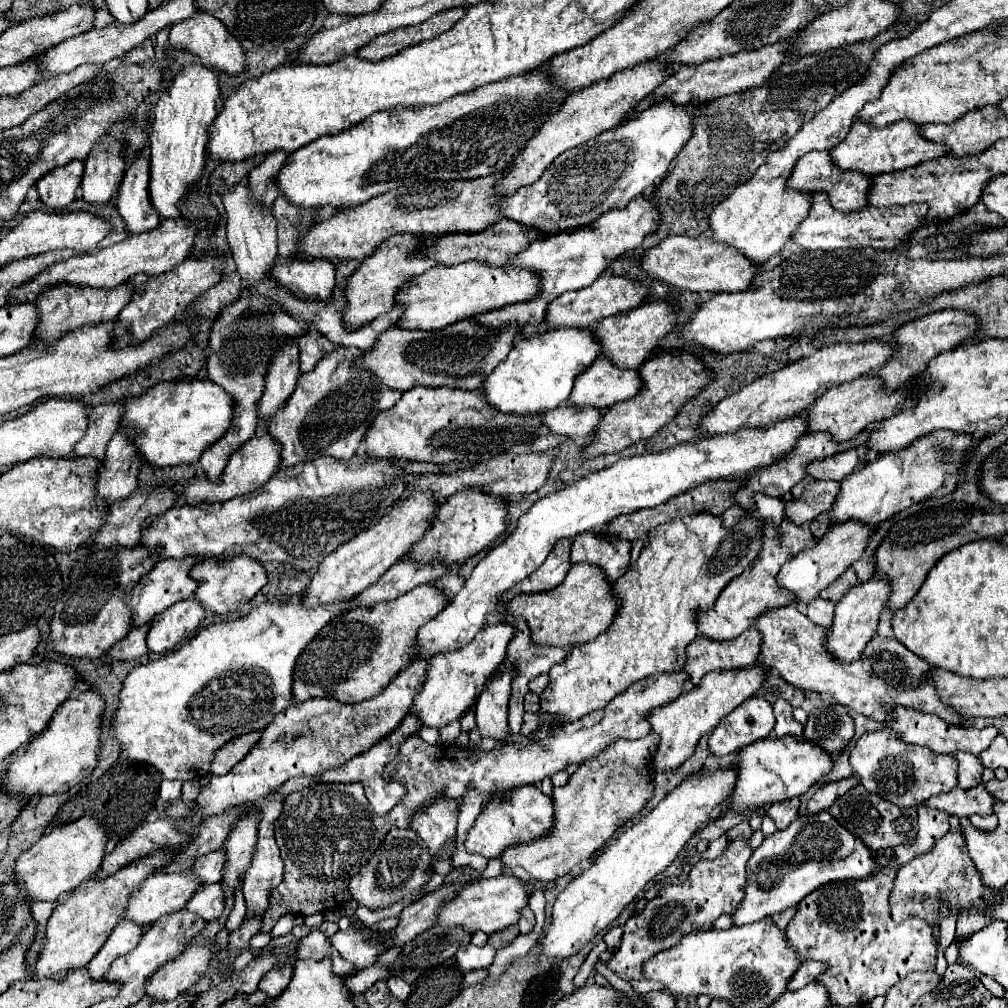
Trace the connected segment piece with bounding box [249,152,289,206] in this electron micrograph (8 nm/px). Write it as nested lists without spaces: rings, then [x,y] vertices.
[[[271,152],[271,156],[265,156],[263,164],[259,164],[259,168],[249,174],[249,188],[257,202],[265,206],[271,206],[275,202],[275,198],[279,196],[277,176],[287,158],[289,154],[285,152]]]

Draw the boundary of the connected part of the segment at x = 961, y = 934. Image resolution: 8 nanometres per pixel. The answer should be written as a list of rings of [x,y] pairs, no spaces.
[[[965,912],[959,920],[957,920],[957,942],[959,940],[965,940],[969,938],[971,934],[979,932],[981,928],[987,926],[987,918],[985,916],[979,916],[977,912]]]

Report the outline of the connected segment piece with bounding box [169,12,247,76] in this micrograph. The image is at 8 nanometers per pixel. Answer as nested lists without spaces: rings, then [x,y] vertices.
[[[199,12],[199,14],[195,14],[189,20],[173,24],[171,30],[169,30],[169,42],[171,42],[173,48],[187,50],[189,54],[199,56],[205,66],[221,70],[221,72],[225,72],[229,76],[239,76],[239,74],[245,72],[245,66],[247,66],[245,64],[245,52],[243,52],[239,40],[233,38],[227,32],[227,28],[225,28],[223,22],[219,22],[217,18],[213,18],[207,12]]]

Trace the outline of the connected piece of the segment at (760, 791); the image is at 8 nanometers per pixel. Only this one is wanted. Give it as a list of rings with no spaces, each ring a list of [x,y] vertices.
[[[803,736],[761,738],[759,742],[753,742],[741,750],[737,768],[737,788],[729,798],[729,810],[743,812],[747,808],[753,810],[771,802],[781,802],[805,794],[815,782],[831,772],[833,758],[821,746],[807,742]]]

